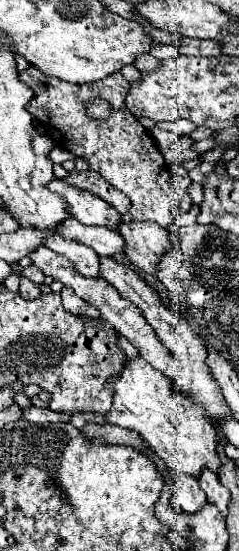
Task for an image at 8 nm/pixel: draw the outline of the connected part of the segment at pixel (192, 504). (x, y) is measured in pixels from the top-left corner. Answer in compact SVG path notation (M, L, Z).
M176 475L172 509L176 513L198 513L202 505L206 505L206 493L202 493L198 479L190 475Z

